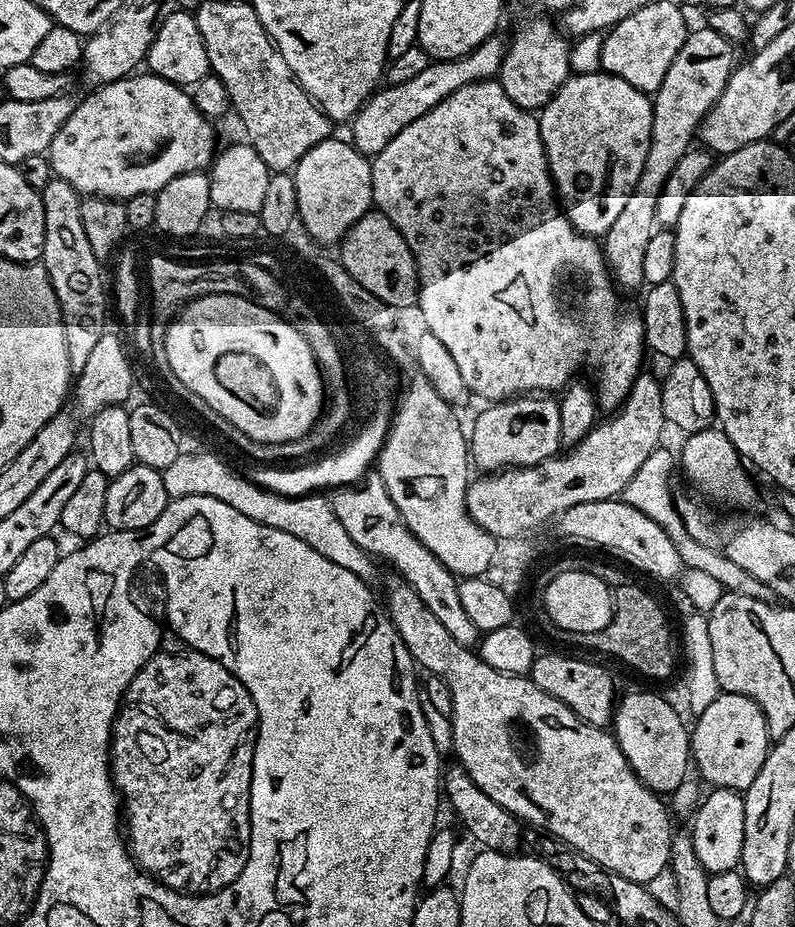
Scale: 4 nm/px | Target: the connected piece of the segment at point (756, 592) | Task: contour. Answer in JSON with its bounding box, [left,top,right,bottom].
[622,446,778,604]

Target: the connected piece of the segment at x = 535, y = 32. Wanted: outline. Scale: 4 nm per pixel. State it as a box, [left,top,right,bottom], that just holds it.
[498,20,570,110]

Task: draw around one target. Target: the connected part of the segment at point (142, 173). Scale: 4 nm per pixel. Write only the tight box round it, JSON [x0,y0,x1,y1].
[46,74,217,202]

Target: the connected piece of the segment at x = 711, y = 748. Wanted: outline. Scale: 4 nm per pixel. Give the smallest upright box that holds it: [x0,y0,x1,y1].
[690,691,770,794]

